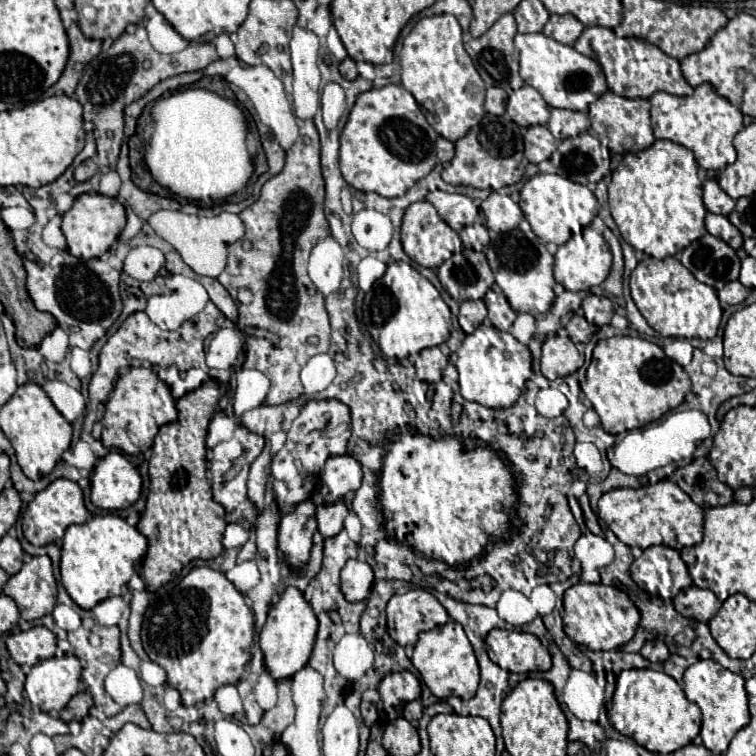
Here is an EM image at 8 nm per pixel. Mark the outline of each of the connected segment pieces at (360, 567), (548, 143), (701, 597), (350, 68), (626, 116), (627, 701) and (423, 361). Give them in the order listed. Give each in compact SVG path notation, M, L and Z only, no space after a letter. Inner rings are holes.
M351 559L341 571L341 593L347 601L365 601L371 593L373 571L367 563Z
M543 125L529 127L524 135L524 156L530 163L541 163L549 159L557 149L557 141L551 131Z
M689 587L673 599L673 605L675 605L677 613L683 613L683 617L707 623L719 611L721 601L715 597L715 593L711 593L707 589Z
M349 57L339 65L339 71L341 71L341 75L343 75L347 81L357 79L357 67L355 67L355 61L349 59Z
M607 91L595 103L589 105L589 119L593 121L593 125L599 124L605 127L607 139L609 139L609 149L613 153L625 155L625 153L643 151L653 145L655 137L653 137L653 129L651 129L649 111L651 111L651 103L647 99L627 99L627 97L615 95L613 91Z
M627 669L617 677L613 705L609 713L611 725L655 753L673 753L689 745L701 727L701 711L689 701L673 677L653 669Z
M439 347L423 349L415 361L417 377L421 381L427 381L427 383L437 383L443 377L447 363L449 363L449 359L447 359L447 355L441 353Z

